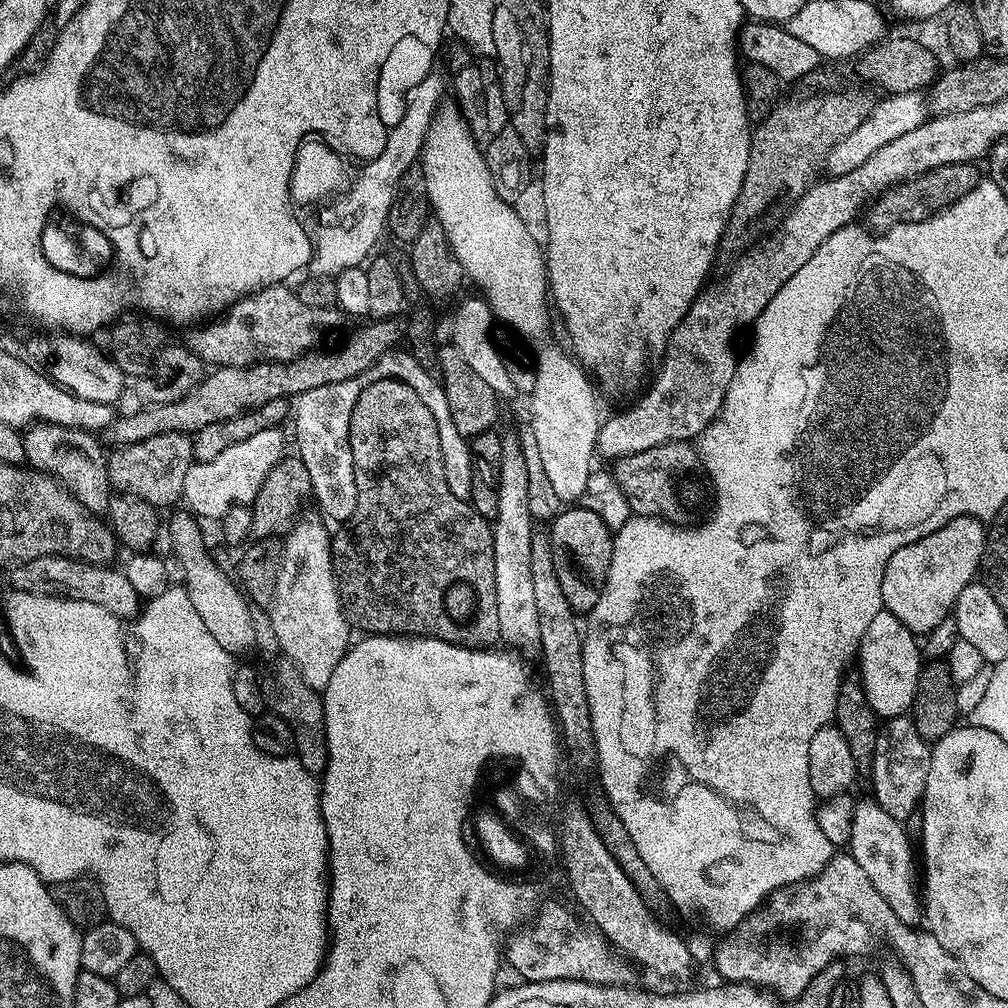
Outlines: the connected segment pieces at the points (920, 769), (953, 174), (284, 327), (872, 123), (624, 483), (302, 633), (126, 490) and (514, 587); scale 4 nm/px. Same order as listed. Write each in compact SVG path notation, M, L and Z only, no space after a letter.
M911 715L885 719L879 725L874 754L872 755L872 792L874 802L890 814L890 818L908 822L912 815L917 815L924 799L926 778L930 774L930 758L932 749L929 741L918 734L918 726L914 726Z
M975 163L971 164L951 164L950 166L938 166L932 172L927 172L921 176L915 176L909 180L901 180L893 188L887 188L881 196L871 201L866 208L866 221L869 229L877 233L887 232L888 229L899 224L913 224L928 220L935 216L944 208L952 204L957 204L974 186L978 186L982 179Z
M271 284L229 304L223 314L209 319L203 326L193 327L196 329L186 339L187 347L198 354L205 365L221 368L241 368L271 360L293 360L303 352L312 351L323 341L320 339L327 332L334 331L346 320L340 308L315 308L284 287L288 286Z
M907 92L897 96L888 94L883 97L885 100L877 99L872 105L872 113L868 115L854 130L854 134L846 134L842 142L838 142L832 147L826 157L826 172L829 177L850 174L850 170L858 170L870 154L882 150L888 142L894 142L896 138L902 138L902 134L910 134L918 126L922 126L924 121L929 119L930 104L924 92Z
M672 441L654 446L641 453L621 456L614 466L618 486L626 494L626 502L635 515L658 516L670 524L692 526L705 515L704 507L707 504L709 507L710 481L699 451L691 443Z
M297 519L283 537L284 554L280 557L276 593L270 605L279 651L295 664L306 686L317 690L328 685L334 666L342 662L350 647L350 625L340 605L332 569L332 536L324 529L325 521L320 520Z
M174 432L167 436L146 438L137 444L122 444L107 453L108 483L117 493L137 496L157 506L179 501L184 494L186 470L194 462L192 436Z
M504 440L498 506L492 537L494 538L494 590L498 590L498 622L503 639L517 640L528 648L539 645L538 611L534 602L533 575L530 574L531 540L534 535L534 517L530 510L530 490L526 462L519 443Z

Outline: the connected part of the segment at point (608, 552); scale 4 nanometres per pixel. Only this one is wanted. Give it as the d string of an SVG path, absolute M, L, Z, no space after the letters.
M568 506L557 512L550 527L554 566L562 592L576 614L587 614L598 602L602 586L606 586L606 574L610 570L612 557L613 529L608 528L606 522L594 514L594 510L579 506Z

